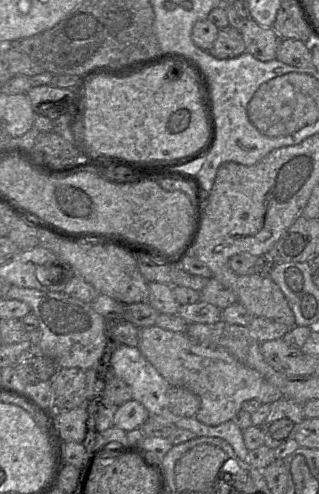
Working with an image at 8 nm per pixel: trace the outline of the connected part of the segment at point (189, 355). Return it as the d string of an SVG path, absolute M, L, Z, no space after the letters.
M156 325L140 328L138 349L171 387L186 388L199 397L200 408L195 418L205 425L217 426L232 420L245 401L255 399L271 404L283 398L276 386L228 351L200 345L186 333L173 332Z

